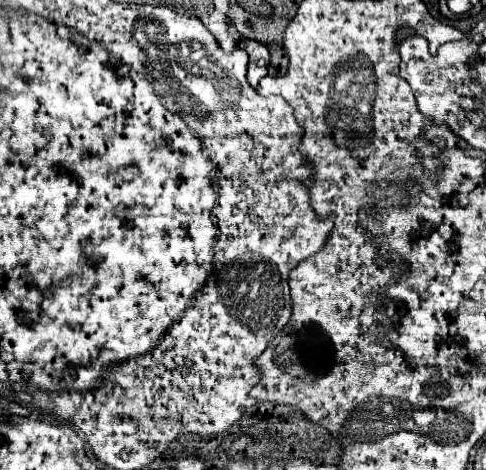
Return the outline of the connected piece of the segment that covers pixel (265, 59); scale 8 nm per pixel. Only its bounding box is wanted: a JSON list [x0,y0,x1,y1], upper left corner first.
[243,39,269,89]

